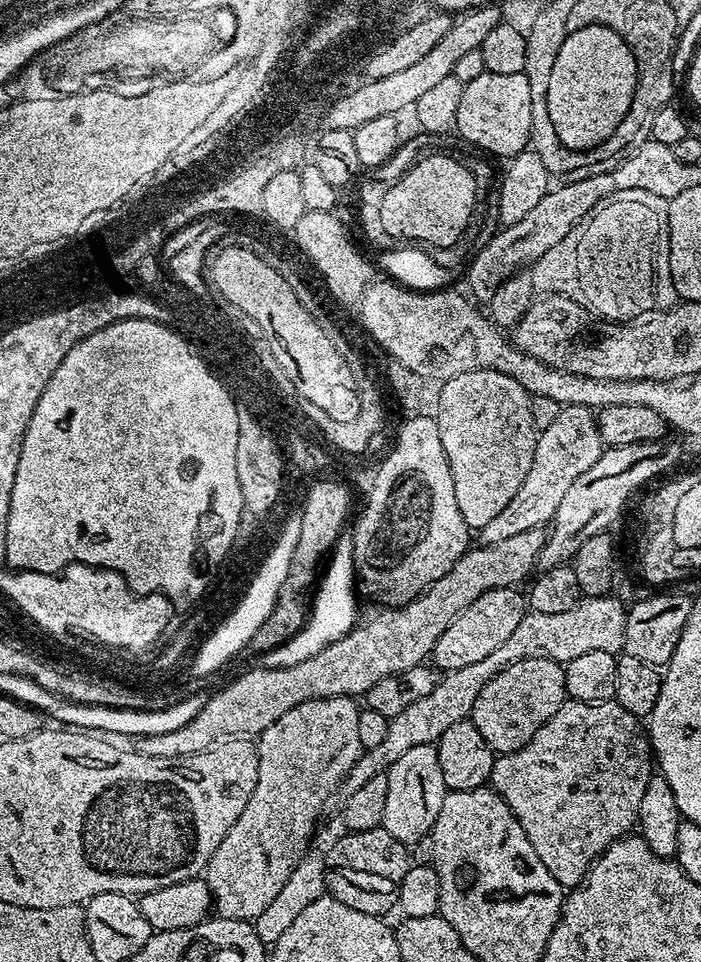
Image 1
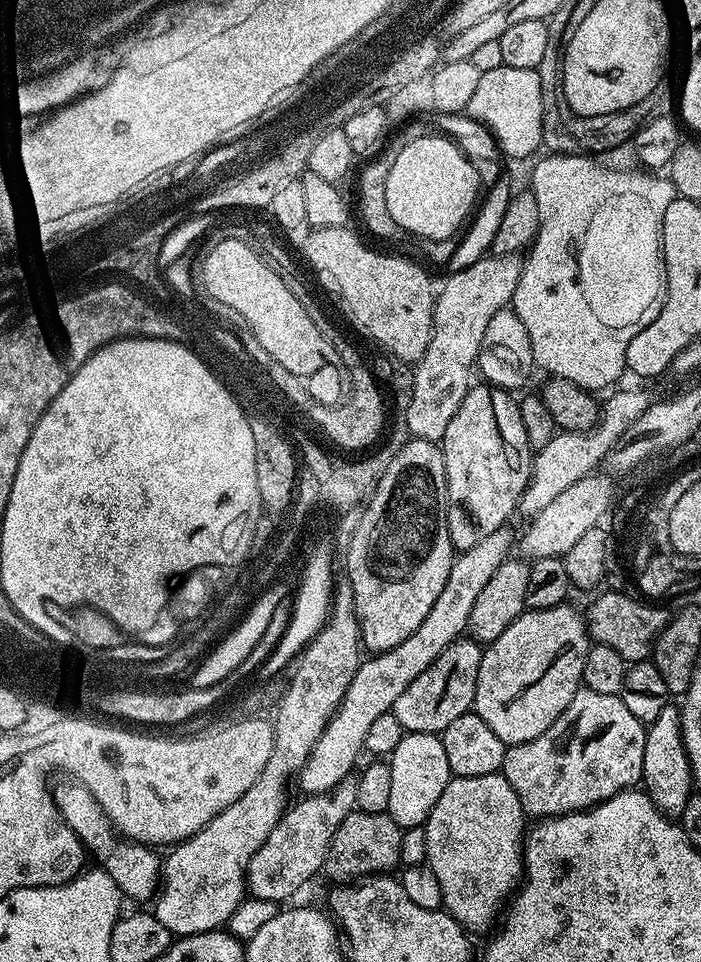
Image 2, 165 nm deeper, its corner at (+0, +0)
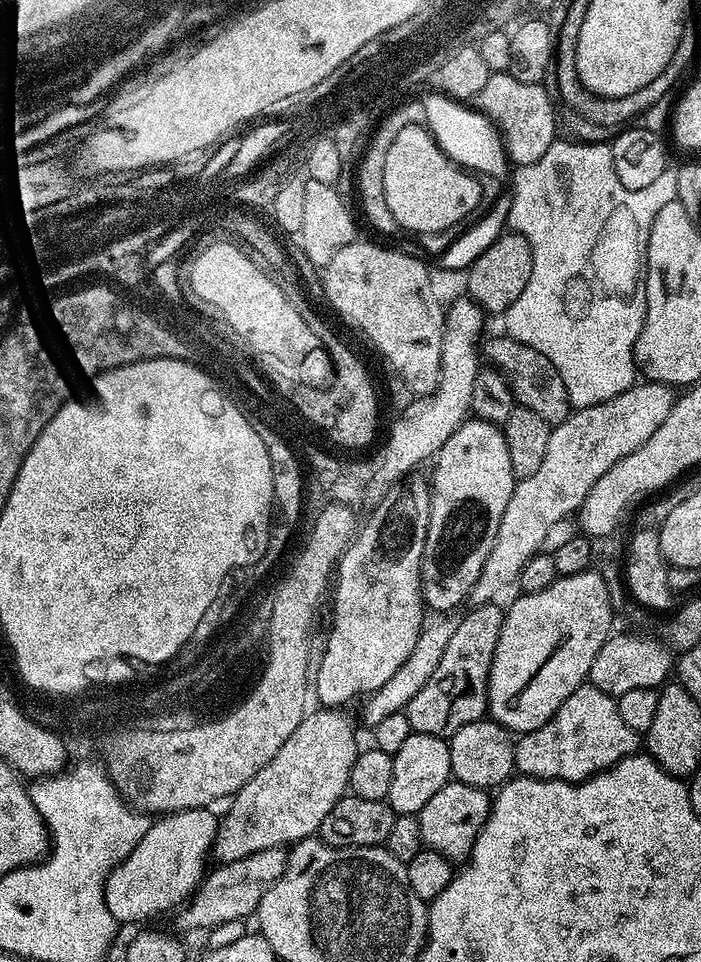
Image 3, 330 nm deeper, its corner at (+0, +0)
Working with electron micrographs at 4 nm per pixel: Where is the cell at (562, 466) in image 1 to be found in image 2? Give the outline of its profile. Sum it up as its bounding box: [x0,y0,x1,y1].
[299,526,514,793]

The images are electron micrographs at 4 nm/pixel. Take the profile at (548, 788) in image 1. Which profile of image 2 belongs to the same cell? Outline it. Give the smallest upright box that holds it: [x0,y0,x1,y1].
[502,686,646,818]

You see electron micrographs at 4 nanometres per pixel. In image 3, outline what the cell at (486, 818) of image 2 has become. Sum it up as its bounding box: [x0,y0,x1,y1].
[418,780,492,862]

